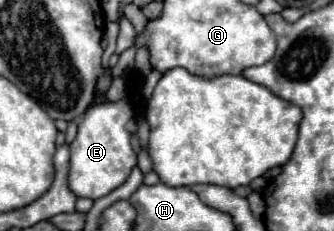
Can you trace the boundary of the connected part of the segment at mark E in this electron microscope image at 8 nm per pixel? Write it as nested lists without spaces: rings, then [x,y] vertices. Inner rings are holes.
[[[122,99],[116,103],[100,103],[90,107],[78,125],[78,135],[70,145],[70,173],[68,185],[76,197],[88,197],[92,201],[108,195],[116,187],[120,187],[132,173],[138,163],[138,157],[130,145],[130,133],[126,131],[126,123],[134,115],[134,105],[130,99]]]

